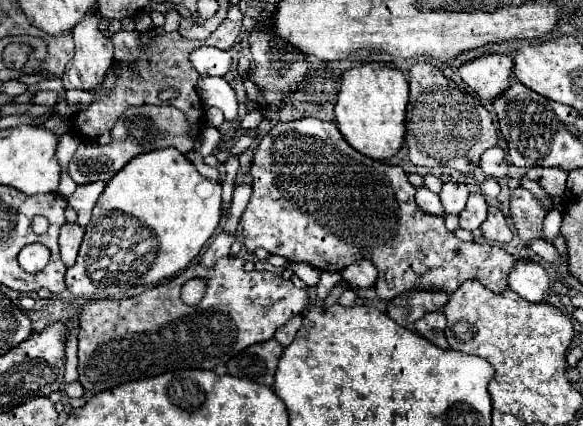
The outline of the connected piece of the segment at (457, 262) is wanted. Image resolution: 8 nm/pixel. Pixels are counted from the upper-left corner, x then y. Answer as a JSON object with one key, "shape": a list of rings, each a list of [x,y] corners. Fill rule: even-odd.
{"shape":[[[317,118],[277,122],[253,154],[251,176],[253,194],[241,216],[243,246],[251,254],[257,248],[265,248],[269,254],[285,256],[289,262],[307,262],[329,272],[341,272],[351,262],[367,258],[379,270],[375,288],[383,300],[391,300],[411,288],[445,290],[451,294],[465,280],[479,280],[493,292],[507,288],[507,274],[515,262],[511,254],[499,246],[463,242],[445,228],[443,216],[421,212],[415,204],[415,188],[409,184],[405,170],[361,156],[347,144],[335,122]]]}

